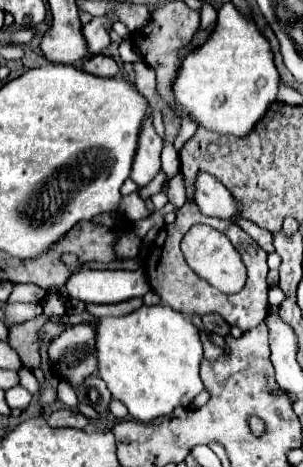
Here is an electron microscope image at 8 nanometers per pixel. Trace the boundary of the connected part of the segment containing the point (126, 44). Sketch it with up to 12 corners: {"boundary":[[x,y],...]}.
{"boundary":[[127,39],[119,45],[122,61],[141,61],[135,45]]}

